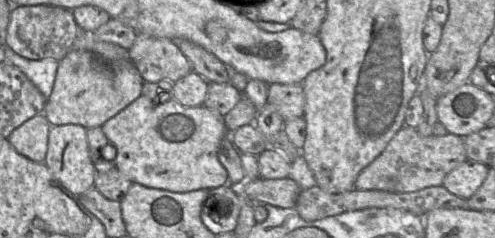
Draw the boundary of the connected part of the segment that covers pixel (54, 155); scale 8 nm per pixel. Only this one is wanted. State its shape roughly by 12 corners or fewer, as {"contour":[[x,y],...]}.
{"contour":[[51,126],[44,164],[76,196],[96,171],[87,129]]}

